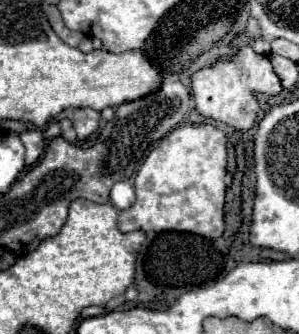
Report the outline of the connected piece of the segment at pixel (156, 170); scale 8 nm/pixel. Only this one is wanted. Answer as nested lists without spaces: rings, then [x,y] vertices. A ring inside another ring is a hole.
[[[181,126],[153,148],[135,176],[137,200],[119,214],[121,232],[191,232],[215,240],[225,232],[225,174],[227,136],[223,130],[205,126]]]

